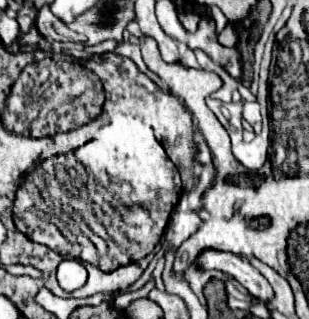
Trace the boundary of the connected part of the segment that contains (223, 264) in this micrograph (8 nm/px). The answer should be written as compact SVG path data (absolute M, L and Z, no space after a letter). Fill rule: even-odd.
M204 252L204 256L200 256L200 266L210 270L222 270L226 274L230 274L232 278L236 278L254 298L262 300L262 302L270 302L274 298L272 286L268 284L268 280L244 258L230 254L230 252Z

